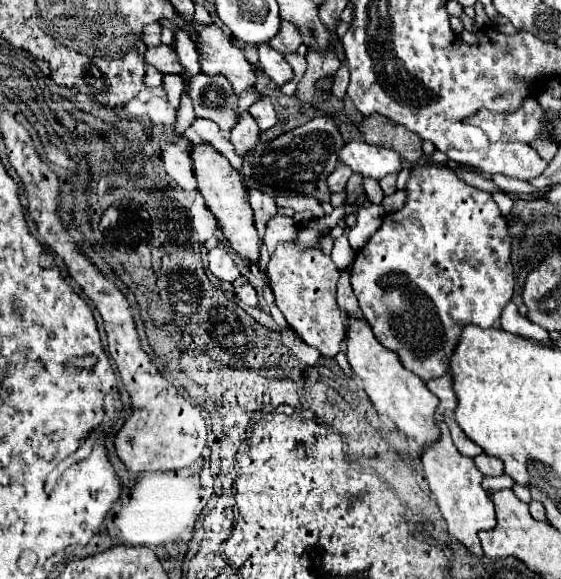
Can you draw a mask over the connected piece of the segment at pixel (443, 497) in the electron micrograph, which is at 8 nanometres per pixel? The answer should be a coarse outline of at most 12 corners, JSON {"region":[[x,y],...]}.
{"region":[[445,423],[427,445],[425,477],[449,535],[483,557],[497,525],[491,495]]}

